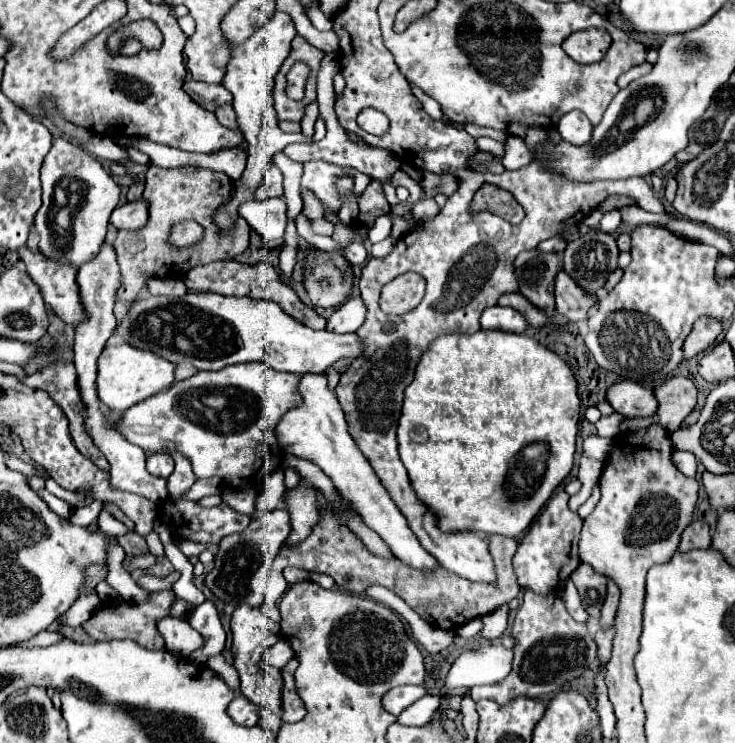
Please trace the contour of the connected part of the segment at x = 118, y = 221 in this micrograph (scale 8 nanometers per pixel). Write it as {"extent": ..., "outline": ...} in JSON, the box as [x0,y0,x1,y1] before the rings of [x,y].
{"extent":[111,197,149,229],"outline":[[[139,197],[135,201],[127,201],[123,207],[117,207],[111,215],[111,223],[117,229],[141,229],[149,219],[149,201]]]}

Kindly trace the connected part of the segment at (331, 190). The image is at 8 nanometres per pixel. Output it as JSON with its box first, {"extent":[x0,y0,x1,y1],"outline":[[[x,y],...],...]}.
{"extent":[303,161,343,211],"outline":[[[310,161],[303,167],[303,189],[311,189],[321,201],[325,201],[329,205],[329,209],[339,211],[341,201],[337,199],[337,191],[335,191],[335,181],[343,175],[343,167],[339,165],[331,165],[325,161]]]}

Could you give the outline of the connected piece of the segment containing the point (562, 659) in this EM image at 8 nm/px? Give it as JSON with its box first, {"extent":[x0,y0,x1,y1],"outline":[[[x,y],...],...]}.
{"extent":[473,591,597,703],"outline":[[[525,591],[523,605],[511,627],[511,637],[517,641],[513,647],[513,671],[509,677],[497,685],[473,687],[473,701],[491,699],[497,703],[511,701],[513,697],[539,697],[553,695],[567,687],[573,679],[581,677],[589,669],[597,667],[597,645],[587,629],[587,625],[577,623],[565,609],[561,597],[541,597],[537,593]]]}

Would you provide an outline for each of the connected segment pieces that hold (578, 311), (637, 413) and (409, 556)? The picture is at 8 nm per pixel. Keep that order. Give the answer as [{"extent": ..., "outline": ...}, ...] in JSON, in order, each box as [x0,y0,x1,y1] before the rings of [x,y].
[{"extent":[555,271,599,323],"outline":[[[565,271],[557,275],[555,299],[557,299],[557,313],[571,323],[585,321],[589,317],[589,311],[599,301],[595,293],[589,293],[587,289],[577,285]]]},{"extent":[607,381,657,417],"outline":[[[621,381],[607,391],[609,405],[623,417],[651,417],[657,411],[657,399],[653,387],[645,387],[637,381]]]},{"extent":[277,375,439,569],"outline":[[[311,375],[299,379],[299,393],[303,397],[301,405],[297,409],[291,409],[285,419],[277,425],[277,439],[281,447],[289,453],[299,455],[301,459],[307,459],[321,467],[327,477],[335,483],[339,493],[345,499],[351,499],[357,513],[363,517],[365,525],[371,527],[375,533],[381,535],[381,539],[389,545],[393,555],[401,559],[405,565],[411,565],[415,569],[435,569],[439,567],[435,557],[429,557],[425,549],[421,549],[417,537],[413,537],[413,531],[409,529],[405,517],[401,517],[401,511],[397,511],[397,505],[393,505],[387,489],[381,485],[377,475],[373,473],[371,465],[365,461],[361,451],[357,449],[357,443],[347,431],[345,415],[341,413],[341,407],[337,405],[335,393],[329,391],[327,379],[323,375]]]}]

